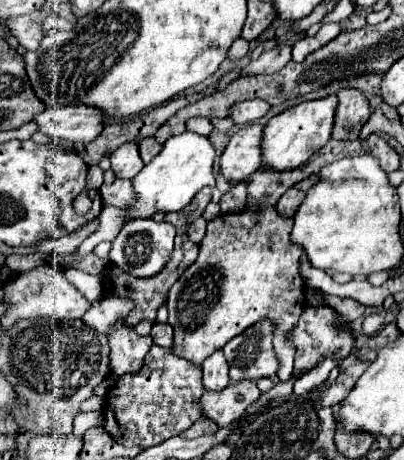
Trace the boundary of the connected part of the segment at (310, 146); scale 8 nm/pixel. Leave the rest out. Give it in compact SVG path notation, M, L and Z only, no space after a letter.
M336 96L324 100L302 102L298 106L288 108L286 112L270 118L262 132L262 164L270 172L286 172L300 168L310 160L314 152L318 152L332 134L332 114L336 110Z

